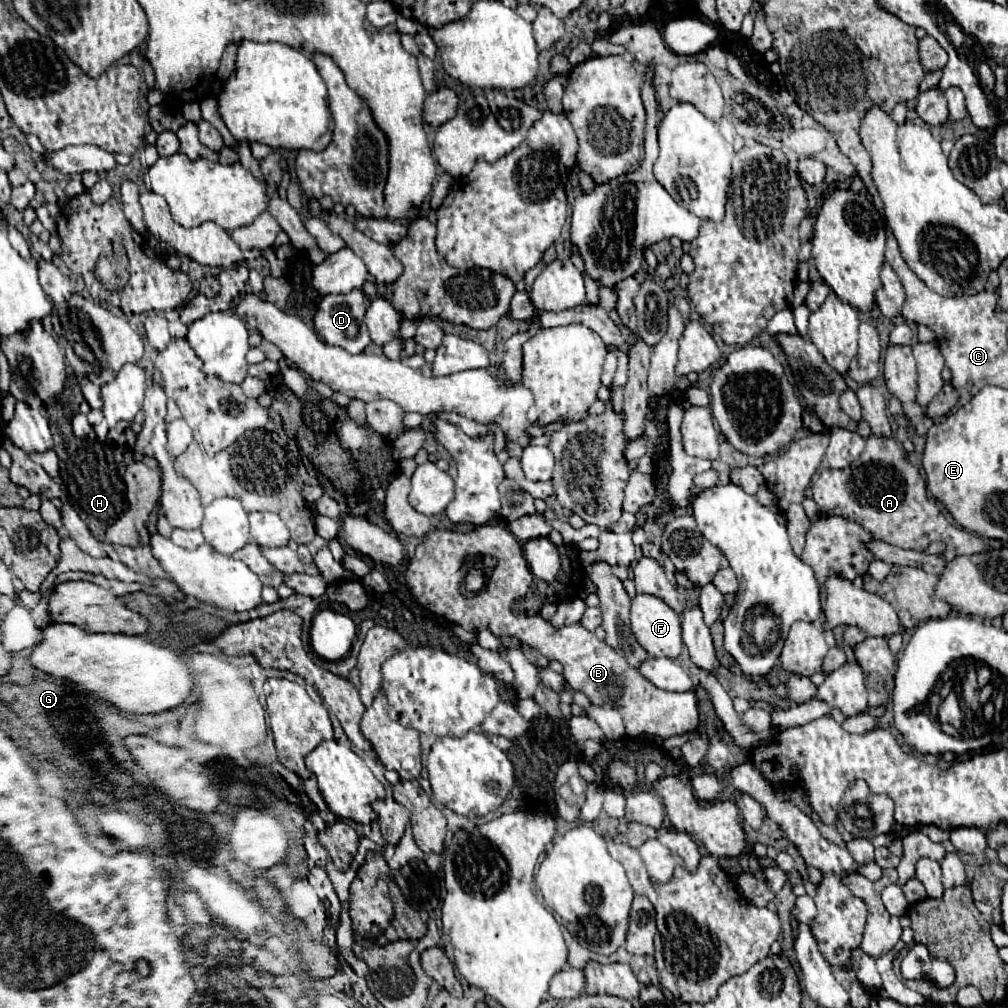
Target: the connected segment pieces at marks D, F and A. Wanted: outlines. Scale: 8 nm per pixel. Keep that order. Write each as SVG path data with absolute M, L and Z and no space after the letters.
M351 291L347 295L325 295L315 313L315 331L329 345L339 345L349 353L363 353L371 343L365 325L365 295L363 291Z
M641 595L631 599L631 629L641 643L641 647L651 655L651 657L667 657L667 659L677 659L683 649L681 641L681 617L665 605L659 597L653 595Z
M869 435L865 451L849 467L839 471L827 469L819 475L813 483L813 499L823 513L849 517L861 523L863 529L875 535L875 539L895 547L925 551L931 541L943 541L947 545L943 553L947 561L957 555L975 555L985 551L983 541L975 533L951 525L939 511L937 503L929 499L925 481L909 463L895 437Z

